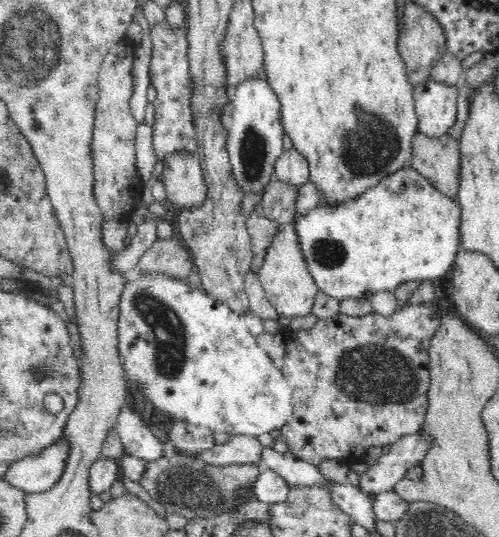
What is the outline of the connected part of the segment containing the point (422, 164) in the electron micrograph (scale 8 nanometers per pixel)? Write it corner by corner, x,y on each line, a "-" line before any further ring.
420,129
411,140
411,166
440,191
456,196
461,162
460,140
452,133
429,136

